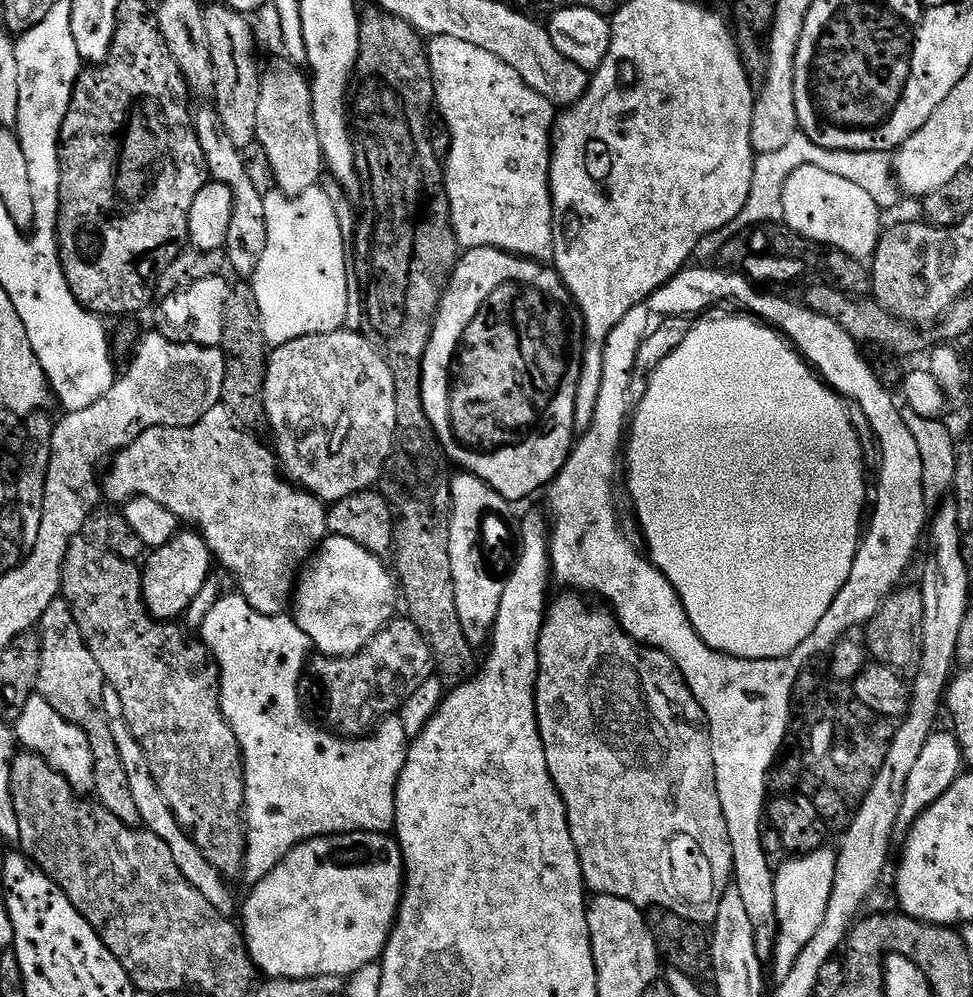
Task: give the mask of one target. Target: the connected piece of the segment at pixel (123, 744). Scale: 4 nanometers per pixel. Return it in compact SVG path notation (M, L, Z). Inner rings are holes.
M105 687L104 705L110 722L110 730L114 734L114 742L118 746L120 761L122 766L126 766L126 787L128 787L129 794L132 795L133 802L136 803L137 814L144 819L143 827L158 838L162 838L162 842L166 842L166 846L170 846L170 854L174 858L178 870L182 870L182 878L186 878L186 882L190 882L190 886L194 886L194 890L198 890L198 894L202 894L202 898L206 898L206 902L210 902L210 906L214 906L214 910L218 910L223 916L231 917L233 915L232 896L228 893L227 886L223 884L225 881L221 879L216 869L209 866L204 853L198 850L198 846L174 818L166 798L162 798L152 777L146 754L140 743L134 738L130 726L124 721L122 698L118 698L118 694L113 688Z

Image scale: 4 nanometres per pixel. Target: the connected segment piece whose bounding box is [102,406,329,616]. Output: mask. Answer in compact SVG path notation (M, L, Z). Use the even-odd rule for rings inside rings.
M220 406L189 428L148 428L133 444L116 453L108 477L103 477L102 492L107 499L109 496L119 502L141 496L166 506L177 521L185 520L185 525L200 533L215 563L236 579L239 595L252 609L263 616L282 616L289 611L298 573L329 535L328 508L325 501L285 479L273 449L244 432Z

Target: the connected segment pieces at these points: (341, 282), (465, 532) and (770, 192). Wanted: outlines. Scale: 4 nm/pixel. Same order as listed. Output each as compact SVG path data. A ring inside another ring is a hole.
M320 186L306 190L302 194L290 197L285 196L279 190L265 191L264 198L264 217L266 218L266 250L262 254L262 258L258 262L256 271L250 277L252 285L252 297L256 299L256 310L260 313L260 329L264 335L265 345L272 348L280 348L286 342L294 342L298 338L306 338L322 333L332 333L345 327L346 316L348 314L348 276L350 280L350 266L346 264L346 244L344 242L344 234L340 226L340 220L336 212L337 205L335 201L329 198L327 191Z
M463 470L455 473L457 476L453 478L452 484L447 485L449 497L452 502L452 513L450 514L450 574L452 575L452 581L454 582L454 602L456 603L456 610L458 612L458 618L460 619L461 630L464 632L465 639L469 644L473 646L479 646L480 643L487 641L492 634L492 627L496 621L496 615L498 614L498 606L502 602L502 590L504 589L504 581L508 579L508 573L512 570L512 565L518 555L518 536L514 531L514 520L512 524L512 512L510 509L509 501L506 501L500 497L496 491L491 488L486 482L482 482L478 477L472 476L470 473Z
M797 134L786 142L786 146L772 151L770 154L759 154L755 157L752 165L752 181L750 182L750 198L746 206L722 230L706 234L698 242L694 253L695 259L700 262L708 262L711 258L719 257L720 252L734 238L734 234L746 232L749 228L755 228L758 224L774 224L784 219L784 207L782 206L782 190L786 190L786 178L794 174L802 166L818 166L818 170L827 170L830 174L838 174L838 178L847 178L855 182L874 198L881 209L888 210L902 199L902 193L897 185L894 175L894 160L887 152L863 152L862 150L826 150L818 146L806 135Z

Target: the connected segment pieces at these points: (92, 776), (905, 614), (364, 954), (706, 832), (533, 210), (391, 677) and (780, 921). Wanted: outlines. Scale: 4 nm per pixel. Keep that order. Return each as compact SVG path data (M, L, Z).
M34 694L22 706L20 717L14 722L14 731L17 741L27 751L37 752L50 765L55 772L61 772L70 782L70 786L77 794L88 794L92 787L98 784L96 779L96 755L92 752L92 743L86 738L86 734L77 724L72 724L46 698Z
M897 587L877 607L874 618L863 629L866 652L875 663L885 664L901 674L915 673L922 658L922 618L924 617L924 594L919 587Z
M342 832L335 836L319 836L313 840L307 840L296 848L290 849L284 855L284 861L266 878L251 885L252 893L244 904L244 942L248 946L248 956L253 965L266 977L273 981L306 981L320 976L337 976L348 978L352 973L362 969L368 964L376 964L383 957L384 948L388 945L388 935L392 933L392 925L396 919L396 911L400 908L400 894L404 886L404 859L400 853L400 846L391 835L383 832Z
M564 595L568 596L558 597L553 604L551 601L540 631L538 642L540 669L536 675L536 721L546 752L546 766L568 811L568 829L578 850L587 891L602 896L626 898L637 904L641 910L665 908L695 924L711 925L712 919L718 914L718 902L722 902L724 892L733 883L734 877L732 847L726 834L726 818L722 814L722 802L718 802L712 736L708 733L708 721L704 718L702 706L694 698L678 666L674 666L674 662L667 654L636 643L631 636L626 635L611 611L599 612L596 608L587 608L579 600L581 599L579 595Z
M433 36L427 41L428 65L432 71L432 84L436 88L435 107L440 108L444 120L448 123L448 136L452 145L448 148L448 164L443 165L442 179L444 193L448 195L448 213L452 216L452 230L456 235L457 245L461 249L498 248L501 252L511 252L513 256L527 258L537 262L548 262L553 259L552 234L554 231L554 213L552 211L552 190L548 187L548 166L550 163L550 133L554 123L554 106L542 94L538 94L502 58L490 54L490 50L482 50L482 46L470 46L470 42L462 42L459 38Z
M393 618L367 646L353 656L313 655L300 677L300 702L303 711L319 721L327 731L345 738L360 738L371 733L381 720L391 717L407 696L414 694L422 682L433 679L433 676L432 651L428 649L420 631L407 618Z
M823 846L804 855L793 855L785 859L775 869L774 902L776 903L776 947L774 949L774 965L777 977L790 974L798 954L817 933L818 926L826 912L834 886L836 873L836 852Z

